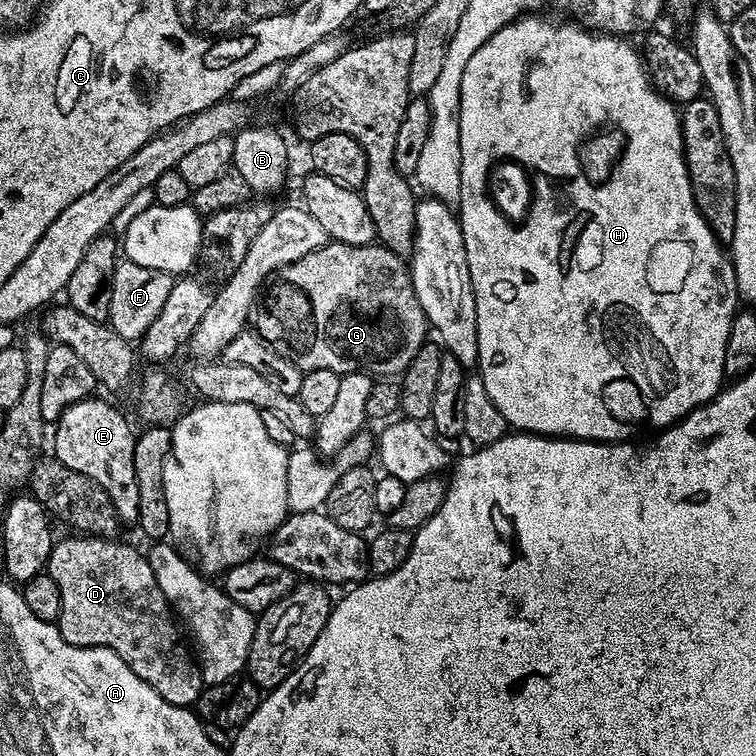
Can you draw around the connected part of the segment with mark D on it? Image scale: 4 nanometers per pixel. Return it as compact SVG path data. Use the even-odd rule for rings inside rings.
M78 538L56 542L46 567L47 575L58 582L62 593L62 614L58 627L62 638L75 648L109 648L160 695L175 708L195 709L200 695L205 690L204 676L197 661L192 661L186 645L180 641L169 602L158 586L158 578L151 570L150 562L143 551L131 548L128 544L101 538Z

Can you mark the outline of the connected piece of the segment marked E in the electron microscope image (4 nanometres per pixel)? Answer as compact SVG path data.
M96 399L82 400L64 412L57 425L54 456L70 470L98 482L108 492L122 523L135 525L139 507L138 480L134 469L137 435L120 411Z

